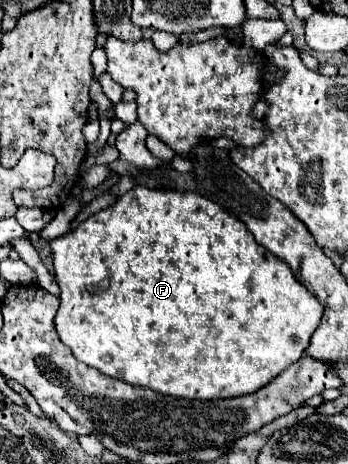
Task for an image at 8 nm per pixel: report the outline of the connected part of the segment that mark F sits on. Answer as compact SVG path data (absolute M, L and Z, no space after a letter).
M137 185L125 195L121 195L115 201L115 205L101 209L99 213L91 215L69 233L49 241L49 247L53 247L51 251L53 269L55 269L53 275L61 289L59 293L61 305L55 315L55 329L61 341L73 351L73 355L79 361L103 371L109 377L121 379L129 385L153 389L161 395L181 397L181 399L221 399L221 397L225 399L225 397L247 395L249 391L257 391L257 387L263 387L265 383L269 383L269 379L275 379L275 375L285 371L285 367L289 367L303 355L323 315L323 305L319 303L319 299L313 297L313 293L307 291L295 279L293 271L289 271L285 263L281 263L275 255L265 251L253 239L251 231L245 227L243 221L239 221L221 205L193 192Z

